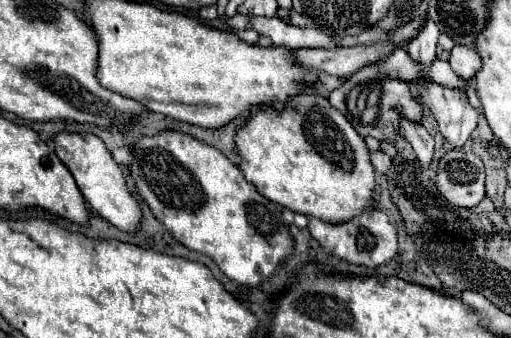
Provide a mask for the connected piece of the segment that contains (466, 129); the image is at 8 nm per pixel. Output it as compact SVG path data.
M415 84L419 102L439 122L441 134L455 146L461 148L477 126L477 110L469 104L463 92L455 92L441 84Z

